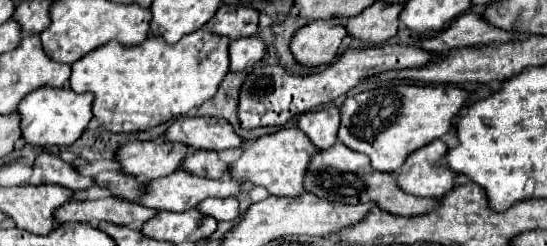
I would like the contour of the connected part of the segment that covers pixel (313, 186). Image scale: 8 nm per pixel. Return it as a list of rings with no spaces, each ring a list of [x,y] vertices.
[[[337,142],[329,150],[323,150],[313,156],[309,170],[305,174],[305,190],[313,192],[315,196],[321,196],[325,200],[337,200],[343,204],[359,204],[359,202],[377,202],[379,208],[399,214],[399,216],[419,216],[425,212],[431,212],[437,206],[439,198],[419,198],[409,196],[407,192],[401,192],[393,184],[393,174],[377,172],[369,164],[369,156],[353,152],[351,148],[345,148],[345,144]]]

